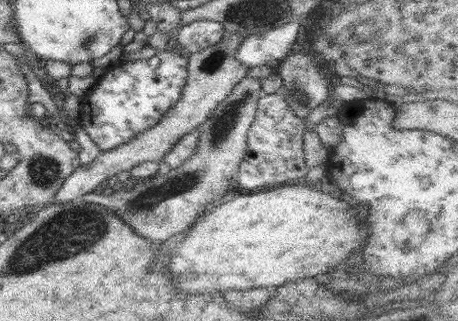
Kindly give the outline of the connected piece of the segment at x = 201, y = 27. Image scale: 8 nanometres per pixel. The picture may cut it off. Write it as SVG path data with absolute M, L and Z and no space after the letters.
M194 21L179 28L172 45L180 50L194 53L219 43L224 37L224 32L224 27L219 22Z

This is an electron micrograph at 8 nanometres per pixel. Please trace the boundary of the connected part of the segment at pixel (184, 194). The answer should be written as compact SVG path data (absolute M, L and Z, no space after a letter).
M244 77L232 89L232 92L212 111L206 122L198 126L198 145L194 153L184 164L170 169L168 174L136 181L133 189L122 189L120 192L108 194L84 194L81 199L84 202L98 204L105 207L107 211L117 215L126 222L137 236L148 240L154 247L161 246L169 239L176 237L178 232L184 232L191 227L191 224L198 220L203 213L207 213L209 205L220 203L234 186L235 177L238 175L238 166L247 154L247 134L252 121L258 110L258 100L264 93L261 88L261 81L256 77Z

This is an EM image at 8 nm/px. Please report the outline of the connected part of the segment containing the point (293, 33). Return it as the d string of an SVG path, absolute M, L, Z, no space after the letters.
M294 19L272 30L248 35L236 52L236 59L248 68L262 66L271 59L282 61L292 52L300 26L301 19Z

